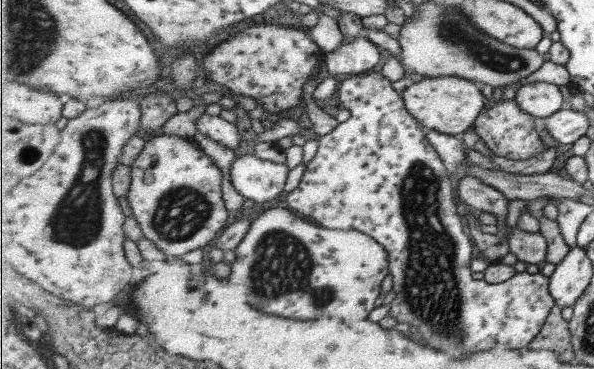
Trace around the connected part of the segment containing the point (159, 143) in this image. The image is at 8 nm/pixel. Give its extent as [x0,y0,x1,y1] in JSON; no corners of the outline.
[126,132,229,257]

